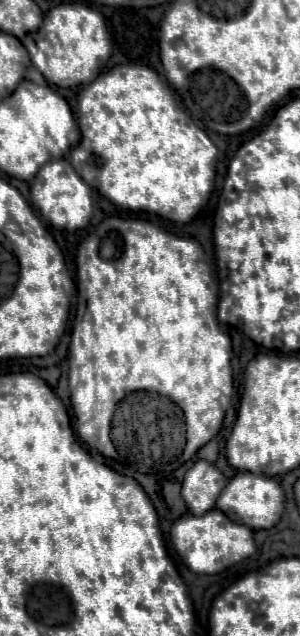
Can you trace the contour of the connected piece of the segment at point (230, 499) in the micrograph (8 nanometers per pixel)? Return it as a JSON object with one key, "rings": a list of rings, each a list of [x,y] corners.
{"rings":[[[242,471],[236,473],[230,479],[230,483],[224,487],[216,507],[220,511],[226,511],[226,515],[230,515],[234,523],[242,523],[250,529],[270,529],[284,513],[284,491],[278,485],[278,481],[272,477],[262,477],[262,475]]]}

